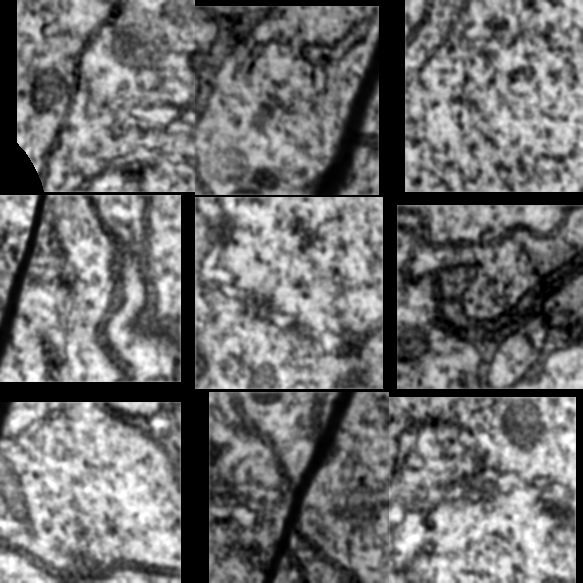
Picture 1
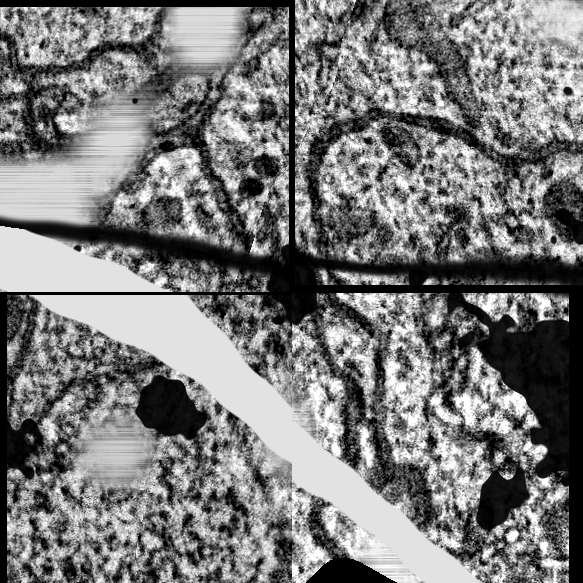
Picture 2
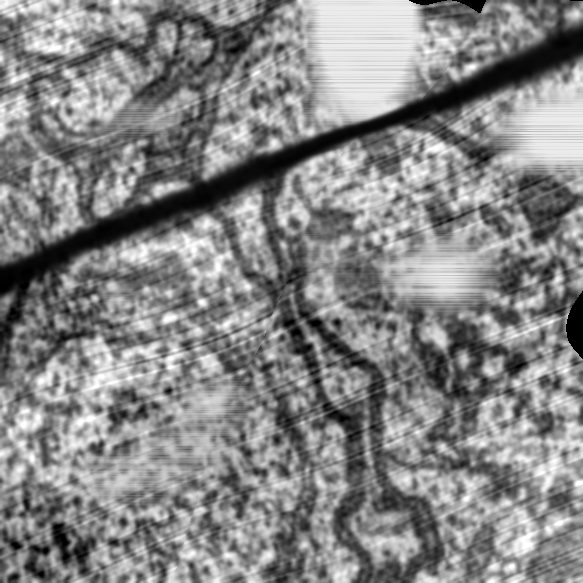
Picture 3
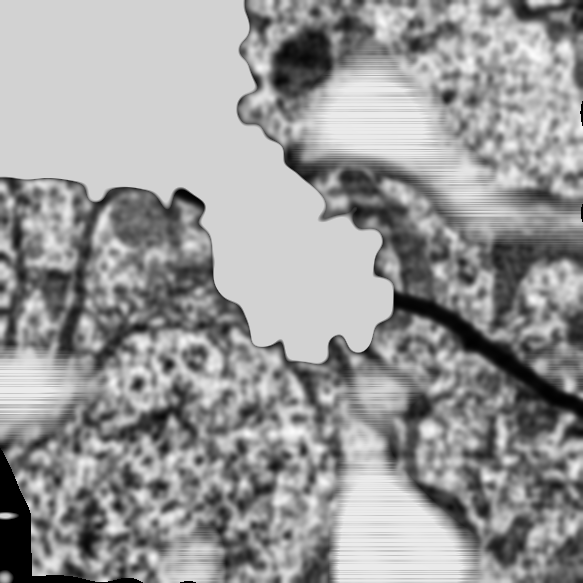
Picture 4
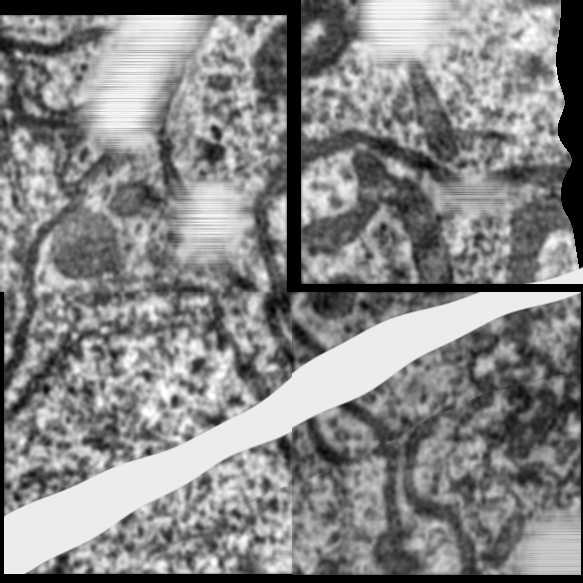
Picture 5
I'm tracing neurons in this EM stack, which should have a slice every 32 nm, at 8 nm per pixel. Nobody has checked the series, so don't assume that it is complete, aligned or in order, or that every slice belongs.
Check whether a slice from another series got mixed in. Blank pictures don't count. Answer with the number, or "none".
none

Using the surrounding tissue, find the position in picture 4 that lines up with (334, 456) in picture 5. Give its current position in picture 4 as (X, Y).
(374, 419)

